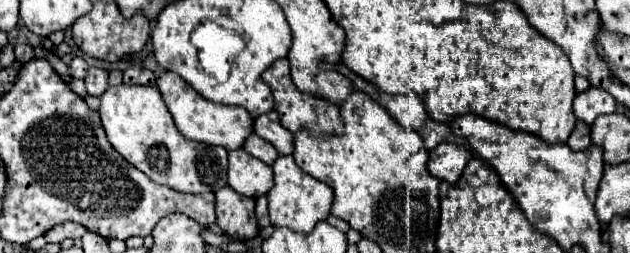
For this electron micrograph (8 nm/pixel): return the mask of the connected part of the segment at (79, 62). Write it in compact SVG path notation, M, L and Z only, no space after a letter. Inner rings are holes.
M74 57L72 63L70 63L70 75L84 79L86 71L88 71L88 63L86 63L82 57Z

